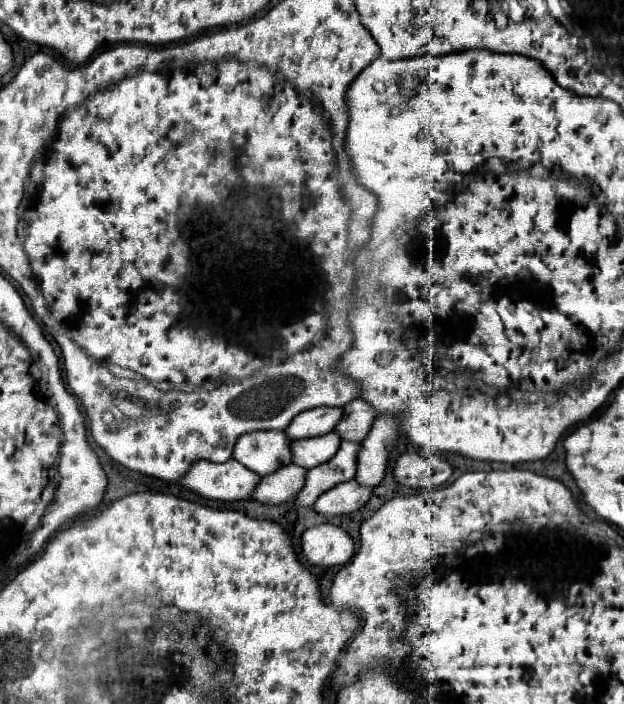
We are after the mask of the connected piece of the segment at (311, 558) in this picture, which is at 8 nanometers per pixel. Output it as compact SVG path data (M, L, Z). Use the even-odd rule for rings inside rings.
M320 524L302 534L302 556L310 566L342 566L354 554L352 538L338 526Z

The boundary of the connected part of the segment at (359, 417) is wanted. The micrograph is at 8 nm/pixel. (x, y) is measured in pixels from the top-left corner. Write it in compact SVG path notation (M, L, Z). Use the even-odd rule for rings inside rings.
M356 398L344 406L344 416L336 424L334 432L342 440L352 440L352 442L362 442L364 434L368 434L368 426L376 420L376 412L372 406L368 406L362 398Z

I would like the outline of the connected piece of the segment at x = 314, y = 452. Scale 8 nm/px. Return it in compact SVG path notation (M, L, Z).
M324 434L316 438L304 438L304 440L294 440L290 442L292 450L292 462L296 466L304 466L306 470L328 462L340 446L340 438L336 434Z

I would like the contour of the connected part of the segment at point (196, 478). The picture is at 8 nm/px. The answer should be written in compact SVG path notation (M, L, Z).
M230 458L224 464L196 460L178 482L202 498L234 502L246 500L258 480L260 476L256 476L256 472Z

